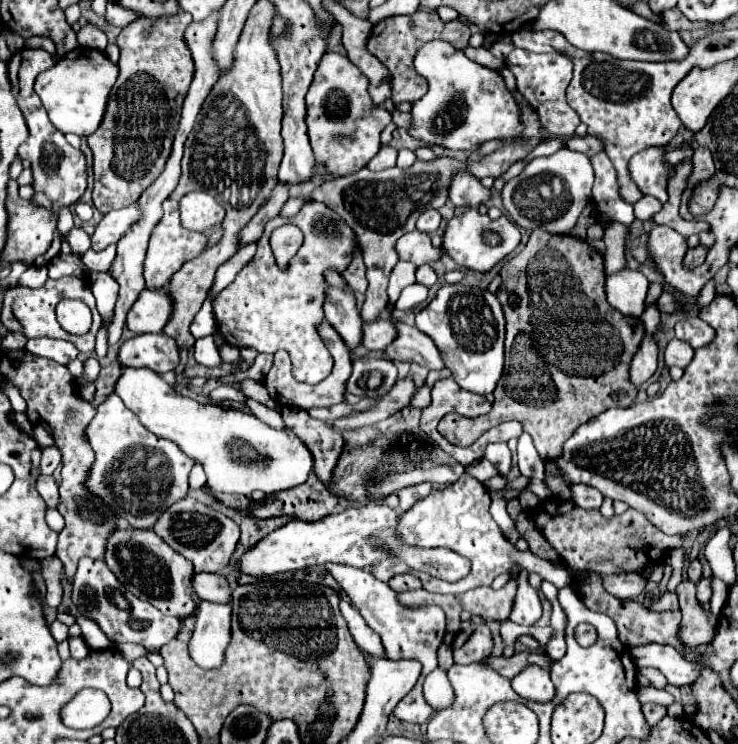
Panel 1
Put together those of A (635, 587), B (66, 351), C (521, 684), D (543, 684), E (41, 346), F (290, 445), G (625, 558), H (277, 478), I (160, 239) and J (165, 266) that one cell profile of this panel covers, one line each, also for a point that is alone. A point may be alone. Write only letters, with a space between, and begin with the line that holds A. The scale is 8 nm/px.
A
B E
C D
F H
G
I J

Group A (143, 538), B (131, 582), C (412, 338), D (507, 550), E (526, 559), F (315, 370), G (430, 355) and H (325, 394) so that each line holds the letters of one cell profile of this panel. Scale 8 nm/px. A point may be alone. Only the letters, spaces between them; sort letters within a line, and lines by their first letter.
A B
C G
D E
F
H

